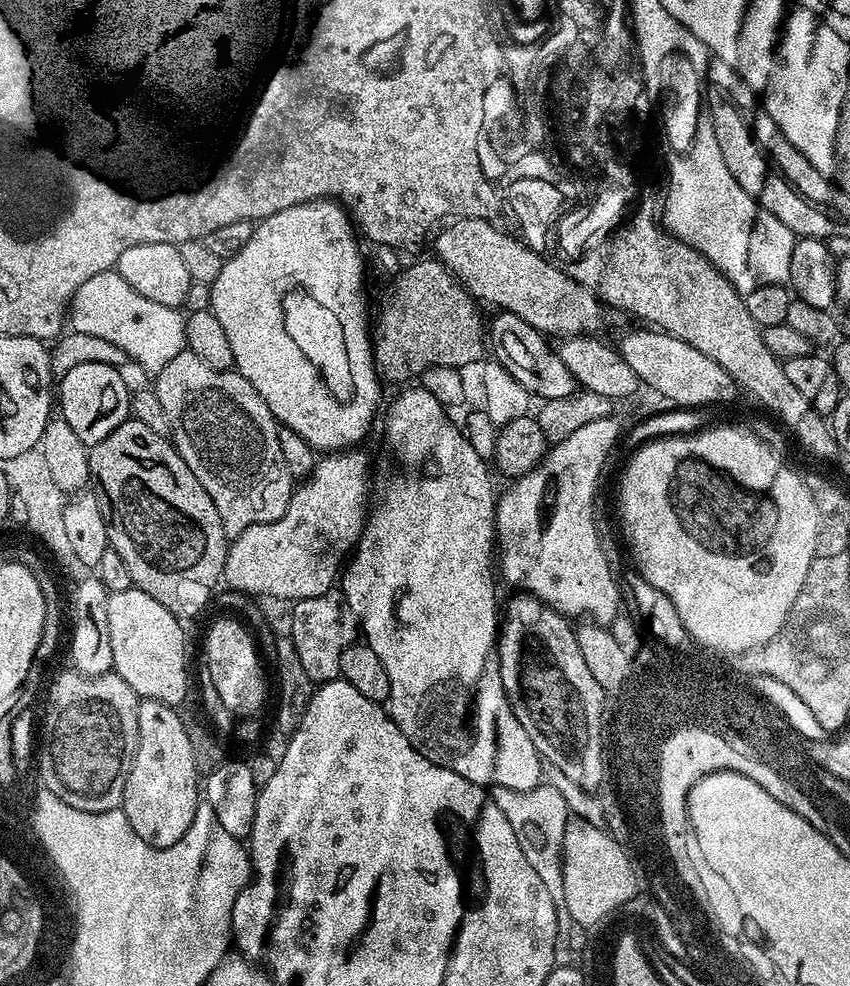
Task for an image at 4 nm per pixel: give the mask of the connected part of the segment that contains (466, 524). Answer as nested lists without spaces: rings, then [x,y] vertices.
[[[416,386],[416,388],[408,388],[392,405],[388,408],[388,444],[396,451],[396,456],[404,464],[424,464],[429,460],[433,464],[432,473],[429,476],[392,476],[384,484],[384,489],[380,492],[381,504],[371,509],[368,513],[367,520],[364,521],[364,534],[360,537],[360,541],[356,543],[354,551],[351,553],[350,559],[347,561],[346,567],[342,572],[342,591],[344,600],[355,614],[358,621],[359,631],[362,633],[363,639],[366,641],[369,648],[374,650],[374,654],[378,654],[378,658],[382,662],[382,666],[386,666],[386,678],[390,678],[390,694],[386,701],[386,711],[391,716],[392,721],[398,726],[398,730],[402,730],[402,734],[406,734],[406,738],[413,746],[419,750],[426,758],[430,758],[430,762],[434,762],[443,768],[454,770],[458,774],[462,774],[462,778],[466,778],[470,782],[481,786],[491,786],[492,788],[509,788],[510,790],[518,790],[519,792],[526,792],[534,790],[542,782],[540,776],[540,764],[542,765],[542,757],[539,750],[534,746],[534,742],[530,738],[530,734],[526,734],[526,730],[522,730],[522,722],[518,722],[518,718],[512,713],[512,707],[508,701],[506,690],[502,686],[502,674],[500,673],[500,653],[498,651],[498,604],[496,608],[496,580],[494,575],[494,541],[496,540],[496,501],[498,499],[497,489],[492,489],[492,476],[489,465],[480,457],[478,450],[474,450],[474,446],[470,446],[467,435],[455,424],[454,421],[448,417],[449,409],[434,398],[430,390],[423,386]]]

